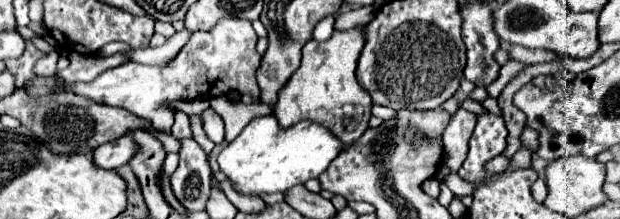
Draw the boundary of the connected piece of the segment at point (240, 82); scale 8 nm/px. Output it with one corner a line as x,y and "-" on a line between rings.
224,19
218,21
212,31
196,31
188,39
188,43
180,49
176,59
172,59
164,67
156,65
140,65
140,63
124,63
114,69
104,71
90,83
80,85
60,85
56,77
34,77
22,85
22,89
30,97
44,97
50,93
76,93
96,101
100,105
112,105
128,109
130,113
144,113
144,119
150,119
156,129
170,131
174,121
174,109
166,107
166,101
174,99
212,99
218,95
226,95
228,91
252,93
254,101
258,101
258,85
256,85
256,69
260,67
260,55
256,53
258,35
252,29
250,21
244,19

